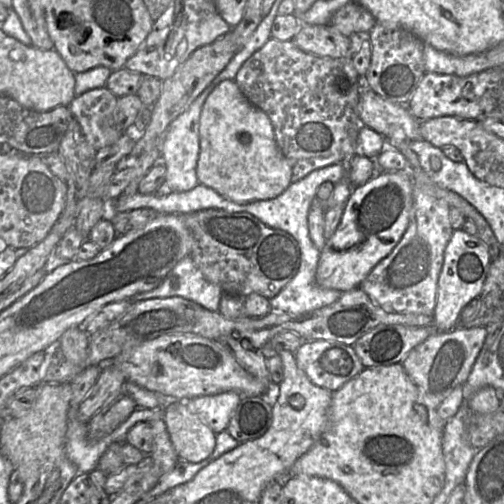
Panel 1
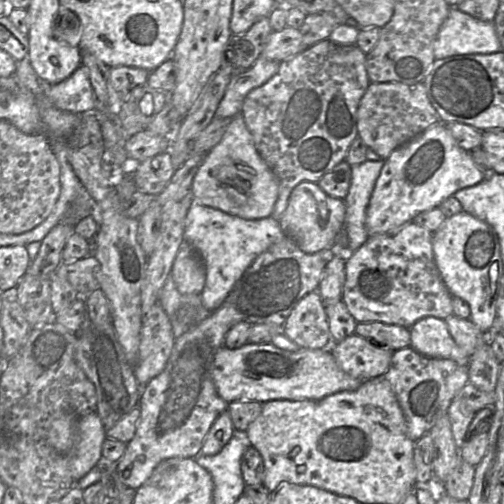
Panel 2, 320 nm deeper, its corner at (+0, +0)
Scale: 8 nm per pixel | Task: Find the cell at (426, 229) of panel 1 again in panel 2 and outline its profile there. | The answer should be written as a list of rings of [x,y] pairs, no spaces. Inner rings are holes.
[[[411,221],[394,231],[369,236],[359,249],[347,254],[342,300],[357,323],[378,321],[409,329],[424,317],[444,320],[453,315],[452,295],[434,260],[433,233]]]

